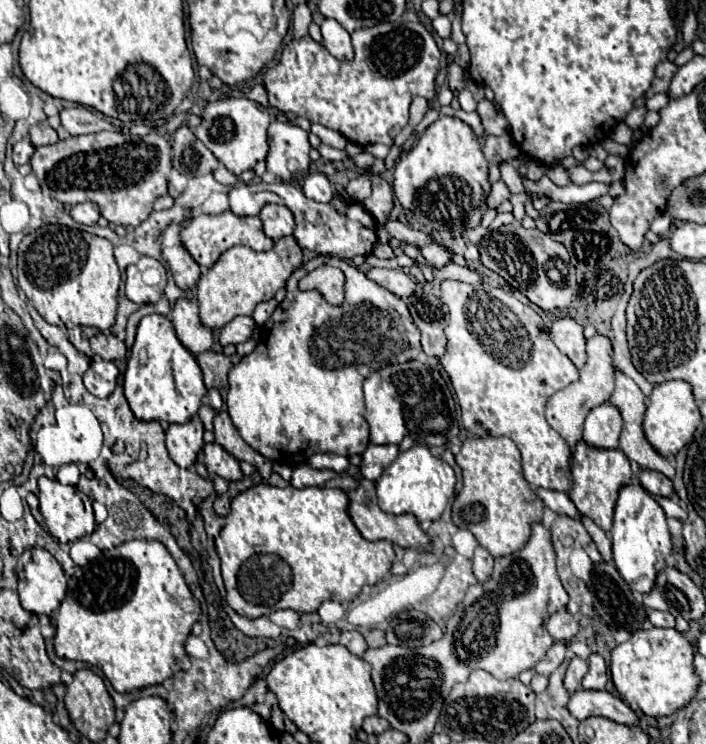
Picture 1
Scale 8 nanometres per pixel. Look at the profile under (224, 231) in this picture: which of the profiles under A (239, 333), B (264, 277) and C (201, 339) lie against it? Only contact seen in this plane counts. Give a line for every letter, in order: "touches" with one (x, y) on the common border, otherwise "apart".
A: apart
B: touches (243, 246)
C: apart

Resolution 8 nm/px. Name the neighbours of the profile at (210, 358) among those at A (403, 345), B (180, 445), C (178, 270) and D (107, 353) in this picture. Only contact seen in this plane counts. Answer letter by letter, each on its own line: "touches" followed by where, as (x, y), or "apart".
A: touches (227, 377)
B: apart
C: apart
D: apart

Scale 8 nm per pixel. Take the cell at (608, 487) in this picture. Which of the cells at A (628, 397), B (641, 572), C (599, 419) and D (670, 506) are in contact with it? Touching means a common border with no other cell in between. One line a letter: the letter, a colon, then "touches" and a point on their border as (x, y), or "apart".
A: touches (625, 455)
B: touches (615, 505)
C: touches (598, 448)
D: apart

